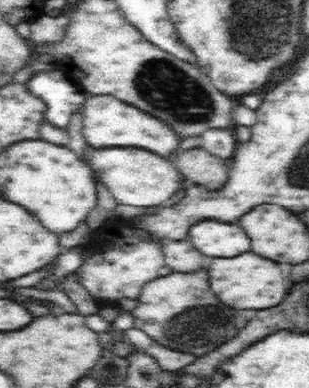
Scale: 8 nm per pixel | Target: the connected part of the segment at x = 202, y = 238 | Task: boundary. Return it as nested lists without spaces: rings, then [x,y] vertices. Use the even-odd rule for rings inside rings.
[[[206,220],[193,225],[188,232],[188,241],[206,257],[233,258],[249,252],[249,238],[241,226]]]

